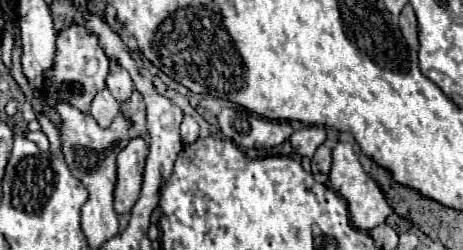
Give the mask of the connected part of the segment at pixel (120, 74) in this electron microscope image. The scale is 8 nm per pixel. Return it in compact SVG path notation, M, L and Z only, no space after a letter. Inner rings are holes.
M110 60L110 74L108 74L106 86L118 102L126 102L134 90L134 82L128 70L124 70L116 60Z

